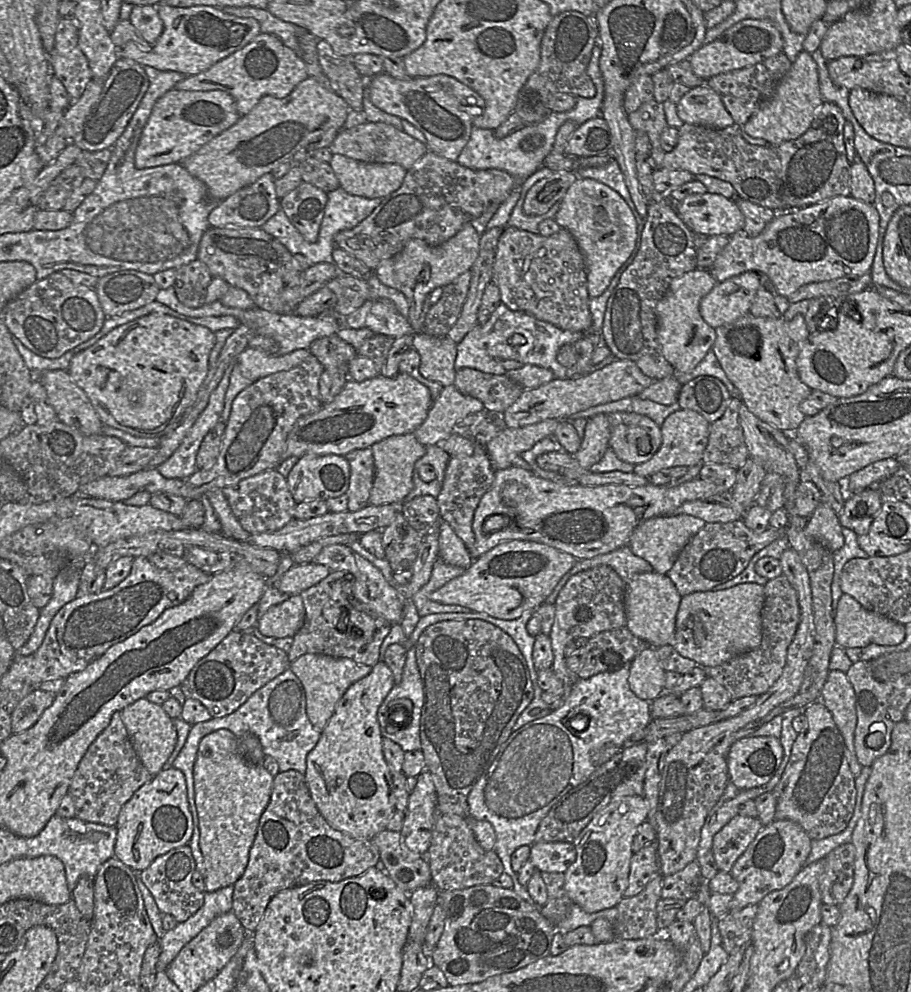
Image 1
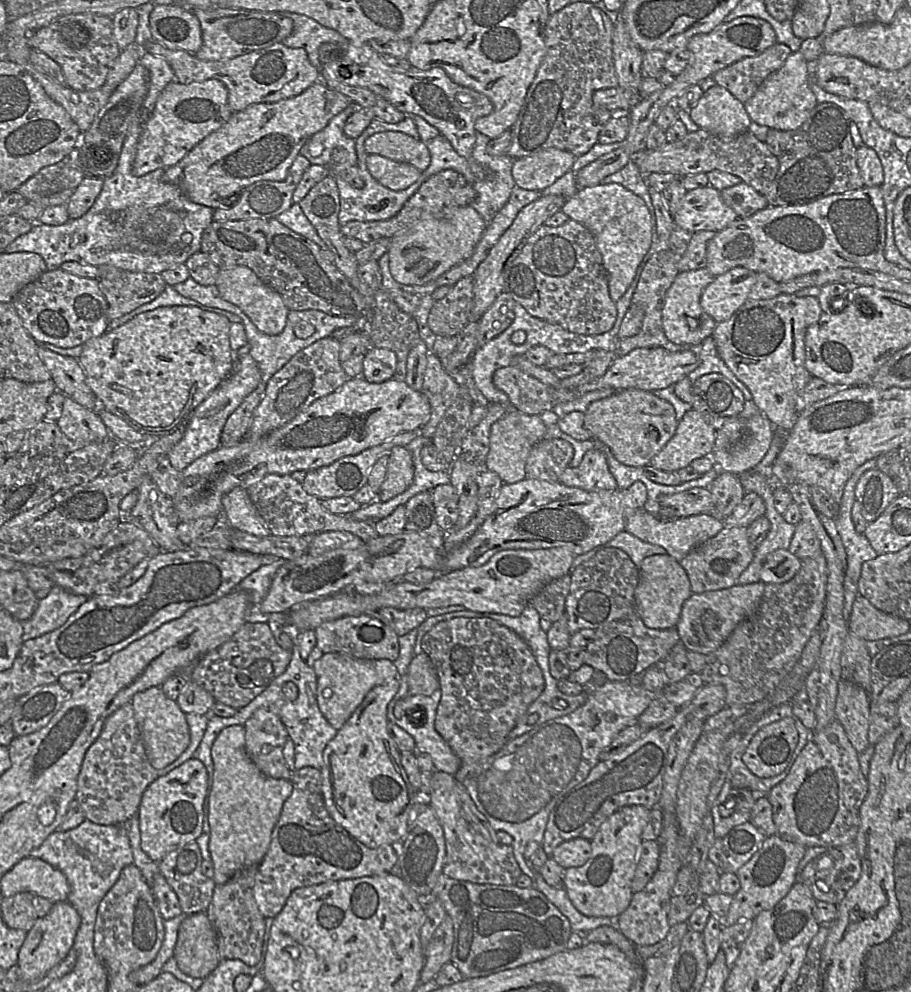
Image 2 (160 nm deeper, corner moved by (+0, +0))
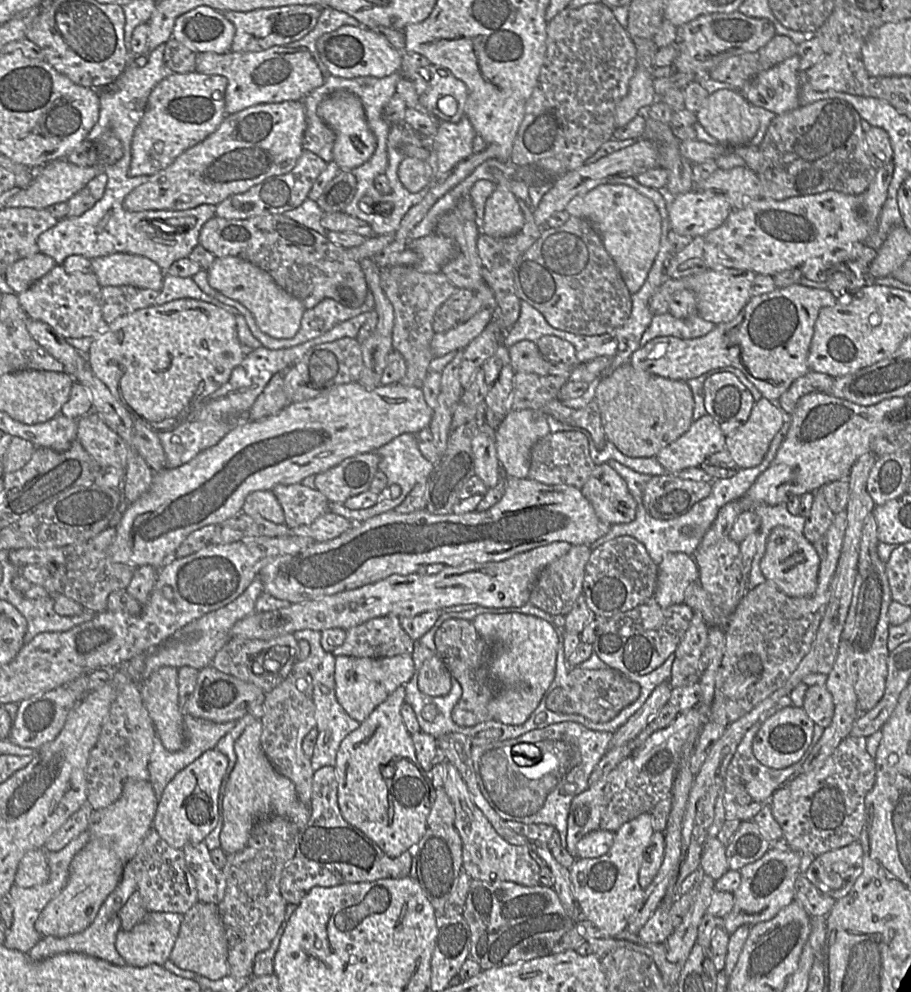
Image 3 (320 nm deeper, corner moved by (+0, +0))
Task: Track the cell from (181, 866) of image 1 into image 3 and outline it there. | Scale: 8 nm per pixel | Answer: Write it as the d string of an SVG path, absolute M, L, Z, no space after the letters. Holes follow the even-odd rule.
M204 841L188 843L181 848L189 872L195 878L198 901L219 904L226 891L226 877L212 861Z

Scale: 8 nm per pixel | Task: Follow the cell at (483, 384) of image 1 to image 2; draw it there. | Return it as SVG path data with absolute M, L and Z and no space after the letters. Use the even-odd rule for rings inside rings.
M515 366L499 368L493 373L493 384L506 394L510 406L526 415L541 415L553 410L553 388L526 374Z

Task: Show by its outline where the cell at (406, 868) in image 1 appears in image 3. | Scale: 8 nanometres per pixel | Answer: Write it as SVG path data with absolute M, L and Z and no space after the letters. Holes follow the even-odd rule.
M472 878L462 916L465 918L470 930L471 947L468 958L477 962L482 970L507 966L517 962L528 961L551 954L552 948L559 942L564 934L573 928L575 923L575 921L568 916L559 897L557 896L557 893L551 887L546 887L541 884L538 886L528 887L509 881L485 882Z

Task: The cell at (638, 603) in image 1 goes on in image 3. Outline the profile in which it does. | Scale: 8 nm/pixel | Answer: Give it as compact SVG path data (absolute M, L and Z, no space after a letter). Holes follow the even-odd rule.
M667 553L658 565L657 584L653 599L663 608L681 604L686 589L698 580L698 568L693 556Z

